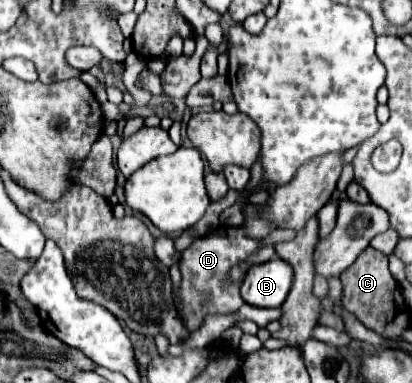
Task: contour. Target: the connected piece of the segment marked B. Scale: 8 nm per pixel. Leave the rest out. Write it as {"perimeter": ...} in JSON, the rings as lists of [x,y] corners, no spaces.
{"perimeter":[[[272,259],[248,269],[240,295],[254,307],[282,307],[292,289],[292,279],[292,267],[282,259]]]}

